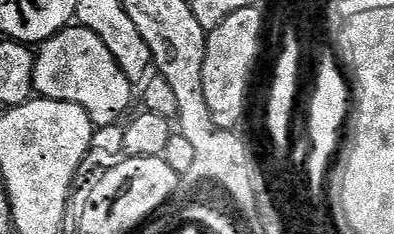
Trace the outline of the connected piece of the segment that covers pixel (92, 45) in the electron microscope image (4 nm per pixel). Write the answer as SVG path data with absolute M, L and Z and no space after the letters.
M69 25L53 39L39 44L35 57L32 86L37 96L66 101L86 109L93 128L96 129L108 127L111 123L119 124L129 114L128 106L132 103L134 86L98 33L79 25Z

